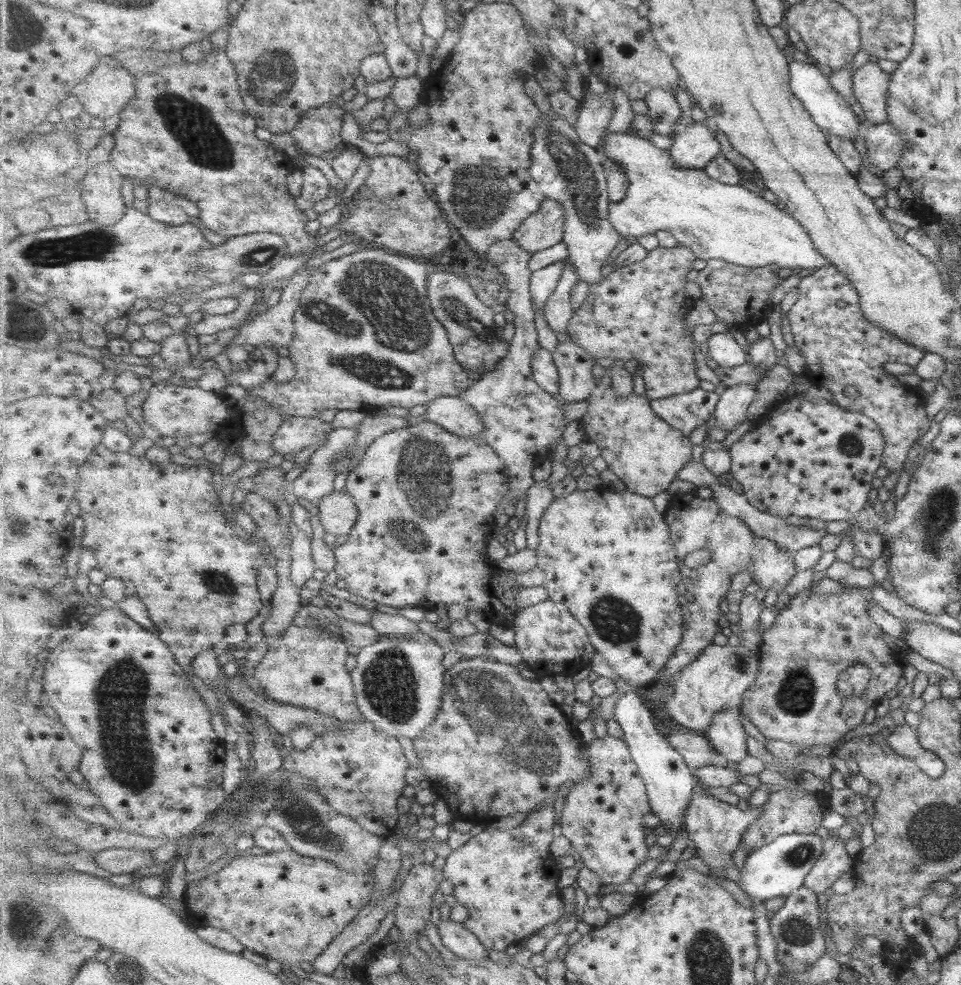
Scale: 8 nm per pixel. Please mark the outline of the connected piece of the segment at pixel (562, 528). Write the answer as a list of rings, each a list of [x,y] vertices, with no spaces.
[[[605,486],[586,491],[577,488],[565,497],[556,498],[545,511],[537,551],[538,568],[545,574],[543,585],[550,598],[568,606],[616,674],[634,687],[658,679],[681,644],[687,624],[677,592],[683,576],[676,543],[666,518],[657,512],[653,500],[627,488],[622,492],[608,492]]]

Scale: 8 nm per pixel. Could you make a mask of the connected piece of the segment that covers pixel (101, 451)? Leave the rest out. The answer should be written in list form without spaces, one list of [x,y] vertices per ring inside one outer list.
[[[103,443],[97,445],[88,459],[80,466],[79,480],[76,484],[76,498],[83,517],[84,533],[81,538],[82,546],[91,551],[99,564],[98,568],[105,571],[109,577],[123,579],[124,582],[131,582],[136,588],[136,593],[150,610],[151,620],[156,624],[157,634],[175,651],[174,656],[177,662],[189,672],[193,659],[203,651],[213,648],[213,644],[224,640],[228,626],[232,624],[247,624],[251,622],[263,608],[261,594],[257,588],[257,574],[261,566],[269,565],[273,559],[270,554],[271,547],[267,545],[267,537],[260,527],[255,532],[244,532],[233,523],[227,521],[225,508],[221,504],[219,492],[213,488],[214,468],[208,466],[198,467],[183,466],[171,462],[151,462],[146,456],[135,456],[130,452],[115,452],[107,448]]]

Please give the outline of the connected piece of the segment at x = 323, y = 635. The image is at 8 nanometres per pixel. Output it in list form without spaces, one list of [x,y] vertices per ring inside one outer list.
[[[291,625],[280,640],[276,640],[271,648],[268,648],[267,653],[254,668],[253,677],[267,696],[283,704],[308,708],[325,716],[334,716],[341,721],[358,721],[364,716],[356,699],[352,673],[347,670],[347,658],[350,654],[346,642],[335,636],[333,632]]]

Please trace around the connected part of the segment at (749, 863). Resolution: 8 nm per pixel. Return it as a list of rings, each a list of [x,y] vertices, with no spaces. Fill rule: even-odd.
[[[789,834],[776,838],[771,844],[763,846],[751,852],[747,857],[746,864],[741,870],[741,881],[739,888],[747,894],[753,902],[762,904],[771,898],[779,898],[781,896],[787,898],[803,885],[804,877],[808,875],[814,864],[824,852],[823,839],[815,834]]]

